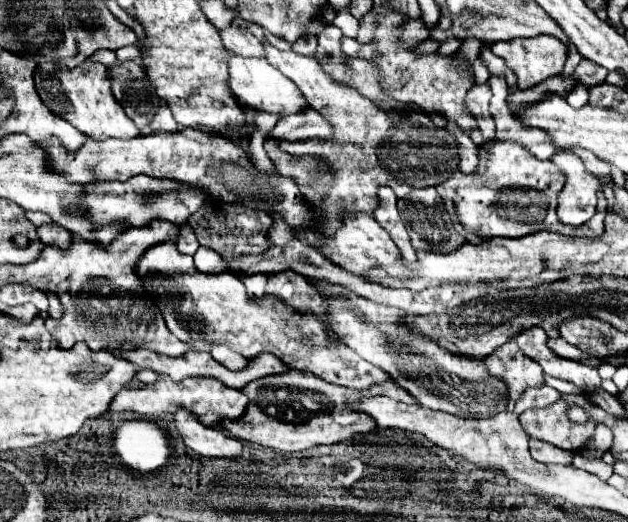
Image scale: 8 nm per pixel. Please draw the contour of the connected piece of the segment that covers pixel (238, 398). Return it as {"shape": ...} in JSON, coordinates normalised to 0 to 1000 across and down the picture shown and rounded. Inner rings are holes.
{"shape":[[[258,718],[245,738],[239,738],[239,745],[220,745],[220,749],[194,745],[182,761],[182,780],[175,791],[217,787],[217,795],[229,795],[229,787],[274,787],[274,776],[296,776],[299,787],[306,787],[322,810],[338,814],[354,799],[379,803],[389,791],[392,772],[395,772],[395,764],[382,749],[363,745],[363,741],[357,741],[357,734],[350,734],[344,726],[303,722],[303,726],[277,734],[277,730],[264,730],[264,718]]]}

